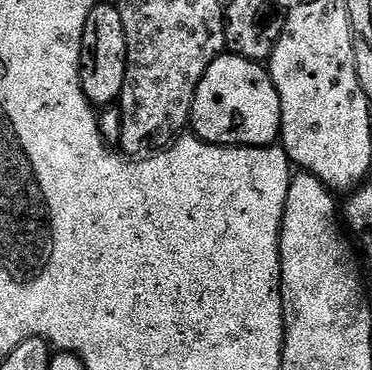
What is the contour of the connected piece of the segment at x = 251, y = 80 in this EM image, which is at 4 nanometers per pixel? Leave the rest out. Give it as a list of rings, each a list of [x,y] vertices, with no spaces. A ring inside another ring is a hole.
[[[228,51],[222,53],[215,59],[215,63],[211,63],[211,67],[207,67],[195,91],[191,129],[200,141],[212,145],[259,147],[274,144],[281,136],[281,100],[268,68],[259,61],[252,61]]]

